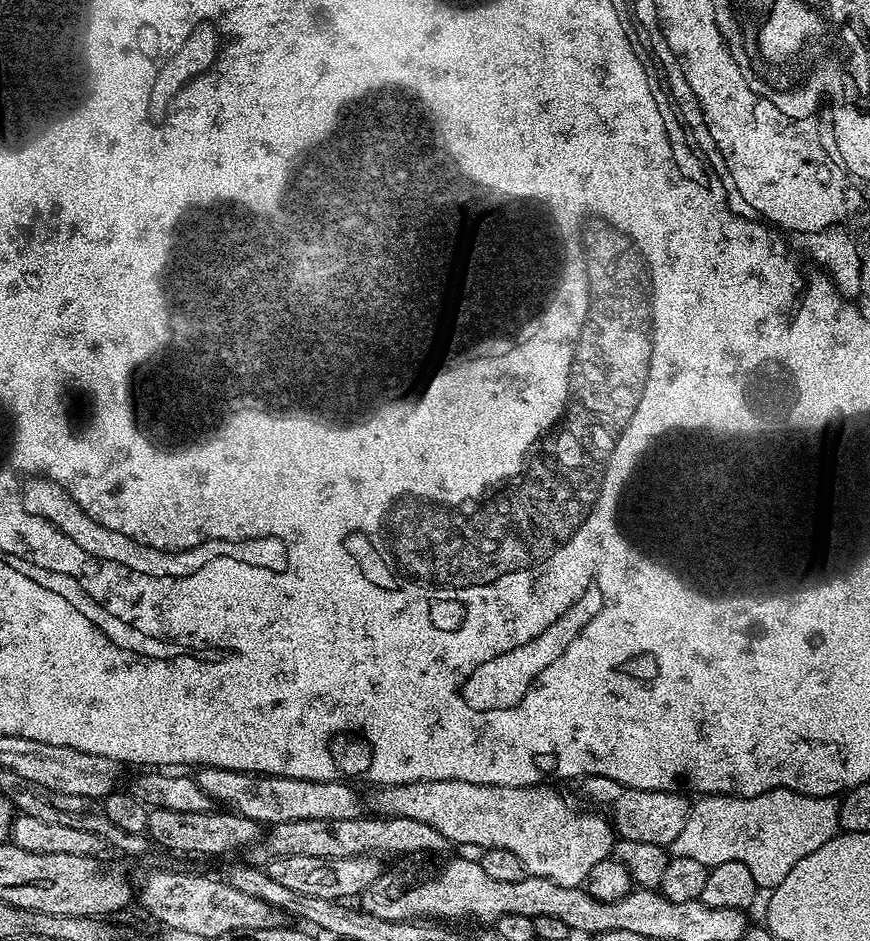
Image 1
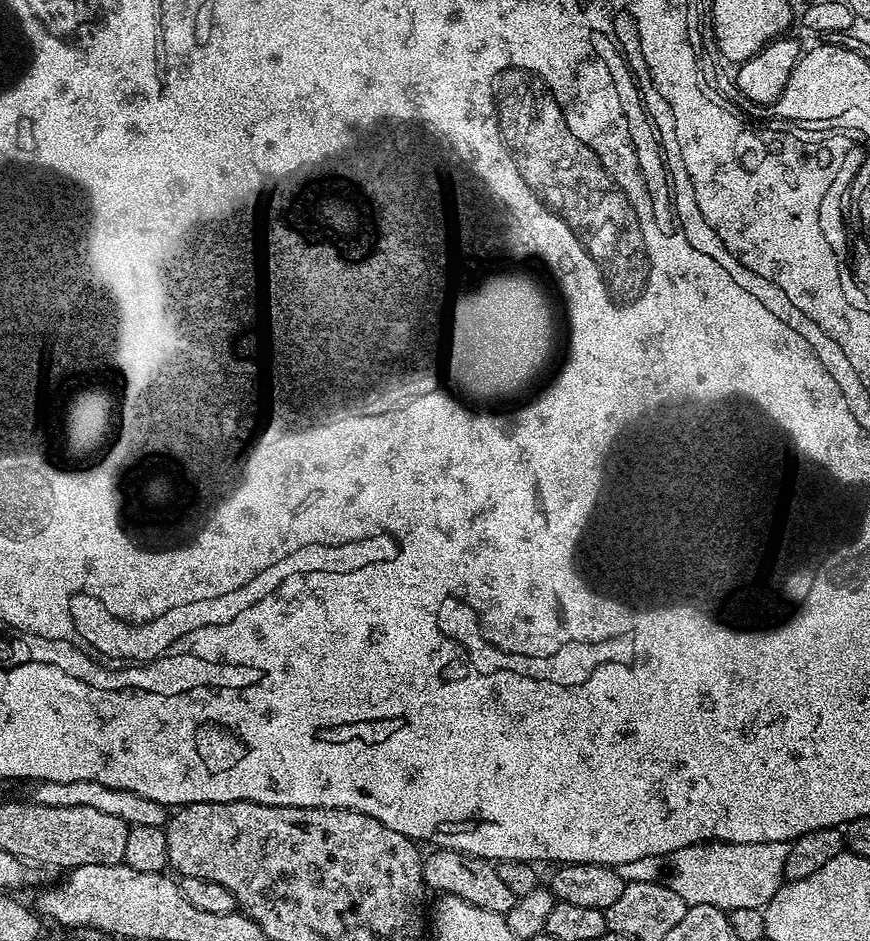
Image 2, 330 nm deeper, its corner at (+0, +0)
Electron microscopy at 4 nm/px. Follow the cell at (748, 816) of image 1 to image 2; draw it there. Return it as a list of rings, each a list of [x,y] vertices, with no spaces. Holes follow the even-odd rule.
[[[705,842],[674,850],[670,854],[637,858],[635,862],[615,865],[615,870],[625,884],[654,882],[674,890],[674,894],[678,894],[690,906],[718,906],[729,913],[747,908],[763,909],[764,905],[770,902],[770,898],[774,898],[780,885],[785,883],[787,853],[788,844],[782,842]]]

